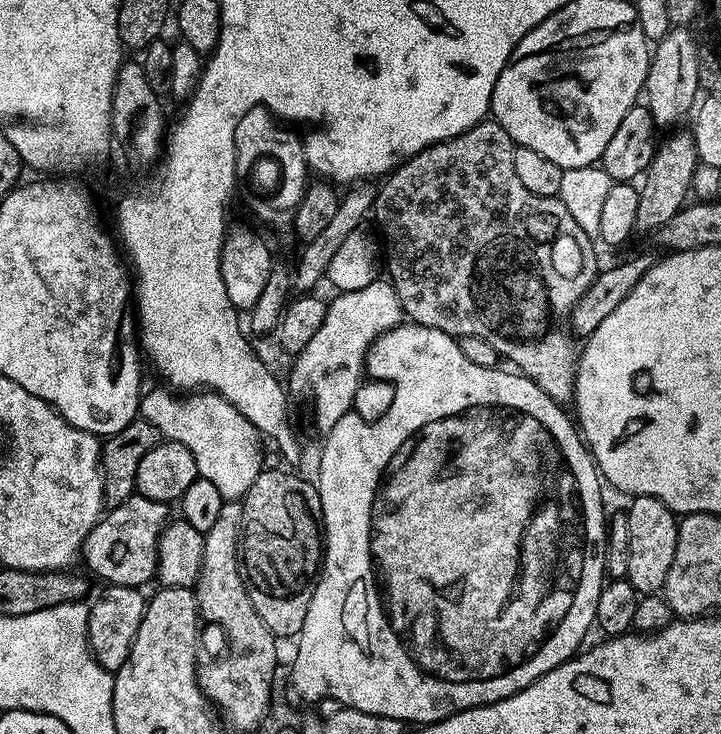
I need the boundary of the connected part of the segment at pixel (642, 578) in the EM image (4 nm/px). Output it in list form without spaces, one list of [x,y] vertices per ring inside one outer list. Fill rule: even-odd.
[[[649,496],[631,497],[632,505],[626,508],[630,522],[630,550],[628,551],[628,575],[626,579],[638,594],[656,594],[663,589],[666,574],[674,562],[674,550],[678,546],[678,516],[670,511],[666,502]]]

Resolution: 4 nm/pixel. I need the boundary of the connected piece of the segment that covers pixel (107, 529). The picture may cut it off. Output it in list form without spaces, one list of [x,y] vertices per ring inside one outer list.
[[[134,494],[126,498],[121,504],[109,507],[100,517],[100,521],[93,526],[90,534],[84,539],[82,549],[83,563],[88,563],[88,568],[96,576],[101,576],[105,585],[126,586],[127,588],[140,588],[156,574],[156,563],[158,562],[158,538],[162,534],[164,525],[169,523],[169,505],[162,502],[154,502],[150,498]]]

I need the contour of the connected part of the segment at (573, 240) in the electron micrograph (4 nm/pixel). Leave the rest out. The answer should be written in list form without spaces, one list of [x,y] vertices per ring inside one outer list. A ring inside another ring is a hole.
[[[485,118],[470,130],[449,140],[431,144],[418,155],[410,157],[381,184],[384,185],[379,185],[376,194],[374,217],[376,216],[381,230],[384,231],[382,248],[386,253],[386,276],[398,294],[403,315],[411,323],[430,326],[434,330],[442,330],[457,338],[462,336],[486,338],[486,342],[494,346],[497,357],[504,359],[505,356],[512,363],[509,365],[515,366],[523,375],[529,376],[550,399],[561,406],[571,405],[576,395],[576,368],[580,365],[582,348],[568,323],[578,298],[586,294],[586,290],[596,277],[598,271],[596,248],[592,245],[595,243],[593,237],[588,236],[586,230],[578,226],[578,222],[574,222],[570,210],[566,210],[564,203],[557,197],[530,194],[530,190],[522,186],[522,181],[514,171],[514,145],[510,134],[506,134],[506,130],[502,130],[502,126],[497,124],[495,119]]]

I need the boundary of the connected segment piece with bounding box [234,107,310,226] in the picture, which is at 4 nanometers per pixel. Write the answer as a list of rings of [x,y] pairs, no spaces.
[[[252,108],[238,122],[234,130],[234,146],[236,147],[236,175],[244,178],[252,172],[252,167],[263,156],[276,160],[280,167],[280,181],[276,184],[276,193],[273,196],[264,196],[256,200],[252,208],[268,224],[291,225],[292,214],[304,196],[304,189],[310,180],[308,158],[304,155],[304,141],[299,135],[291,132],[291,127],[285,126],[277,117],[266,108]]]

